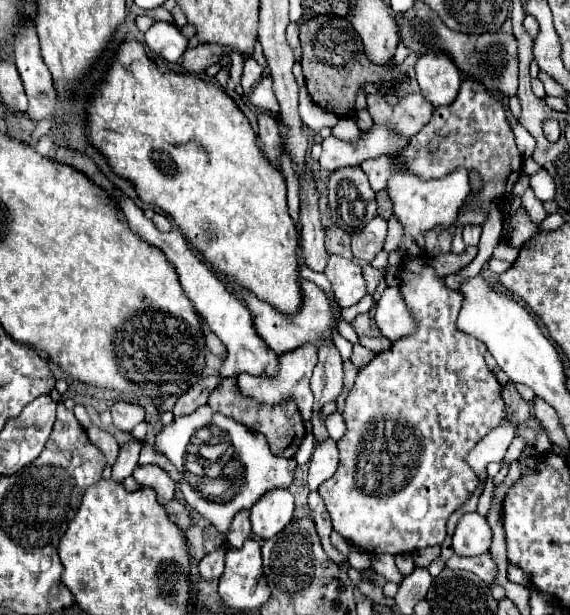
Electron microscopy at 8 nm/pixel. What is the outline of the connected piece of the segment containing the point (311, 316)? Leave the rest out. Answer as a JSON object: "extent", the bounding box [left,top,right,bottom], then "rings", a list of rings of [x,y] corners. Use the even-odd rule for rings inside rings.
{"extent":[240,278,332,354],"rings":[[[300,278],[300,292],[302,292],[302,304],[298,308],[296,314],[282,314],[280,310],[276,310],[274,306],[270,306],[268,302],[262,302],[258,300],[252,292],[248,290],[240,290],[242,294],[242,302],[246,304],[246,308],[250,310],[252,314],[252,320],[254,320],[254,328],[258,332],[258,336],[262,340],[266,340],[266,344],[276,352],[276,354],[284,354],[284,352],[290,352],[306,342],[312,342],[314,346],[320,346],[322,340],[332,340],[332,334],[330,334],[330,320],[332,320],[332,308],[330,308],[330,300],[326,298],[326,294],[310,280],[304,280]]]}

